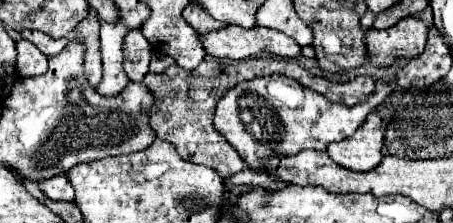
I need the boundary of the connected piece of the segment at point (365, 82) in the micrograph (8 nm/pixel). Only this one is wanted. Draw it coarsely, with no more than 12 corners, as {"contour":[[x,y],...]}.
{"contour":[[363,76],[345,84],[315,78],[315,92],[355,106],[375,92]]}

